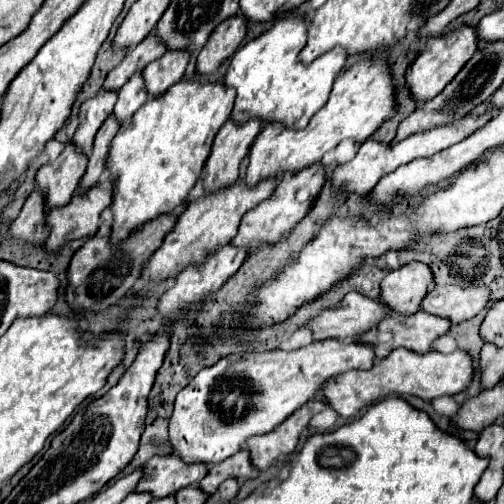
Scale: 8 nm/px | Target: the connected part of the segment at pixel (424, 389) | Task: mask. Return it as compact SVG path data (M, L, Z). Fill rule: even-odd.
M396 348L386 358L378 360L370 370L352 370L334 376L320 388L320 394L342 418L354 418L378 398L390 394L398 394L398 396L410 394L426 402L438 396L454 396L470 384L472 374L474 374L472 358L464 350L454 350L450 354L440 354L440 352L416 354L404 348Z

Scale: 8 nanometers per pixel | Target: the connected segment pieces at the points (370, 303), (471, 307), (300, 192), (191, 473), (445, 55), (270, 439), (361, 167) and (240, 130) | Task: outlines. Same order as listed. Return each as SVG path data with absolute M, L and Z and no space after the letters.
M350 292L344 300L332 308L320 312L316 318L304 324L314 334L314 340L350 340L376 326L390 312L378 302L358 292Z
M434 286L422 300L422 310L460 324L474 318L488 300L488 290L480 286Z
M316 162L308 168L304 168L304 172L288 172L282 176L282 180L278 182L278 188L274 190L274 194L260 202L258 206L254 206L248 214L244 214L242 222L240 222L240 230L238 236L232 240L232 244L242 246L246 244L248 248L252 248L252 244L262 244L262 242L270 242L272 240L280 240L280 236L286 236L312 208L316 196L320 194L322 186L326 182L326 170L322 162Z
M152 456L142 466L142 478L134 492L148 492L152 498L172 496L186 486L196 486L196 480L208 472L204 464L184 464L176 456Z
M462 26L440 38L430 38L424 50L418 54L418 58L406 72L406 80L410 84L414 98L418 102L426 102L434 98L448 82L454 80L454 76L464 68L464 64L474 56L476 50L478 50L478 28L476 26Z
M304 406L304 408L296 410L292 416L288 416L288 420L284 420L284 424L280 424L280 428L274 428L272 432L268 432L264 436L248 438L246 448L250 452L252 466L256 470L266 470L272 460L294 452L294 448L298 444L298 436L308 426L310 418L312 418L312 412L310 412L310 408Z
M474 110L470 112L468 116L464 118L458 118L450 124L442 124L442 126L436 126L432 130L426 130L426 132L418 132L414 136L408 136L408 140L400 140L400 142L394 142L394 144L386 144L386 142L378 142L378 140L366 140L356 158L346 162L346 164L340 164L336 170L334 170L334 188L342 188L346 192L356 192L356 194L368 194L382 176L394 172L396 168L416 160L416 158L430 158L432 154L456 144L456 142L462 142L464 138L468 138L470 134L474 134L478 128L482 128L490 118L494 116L492 110Z
M226 120L226 124L216 134L210 158L206 162L206 176L202 178L204 192L212 194L238 180L240 164L248 156L250 144L262 130L262 120L248 120L248 124L236 124Z

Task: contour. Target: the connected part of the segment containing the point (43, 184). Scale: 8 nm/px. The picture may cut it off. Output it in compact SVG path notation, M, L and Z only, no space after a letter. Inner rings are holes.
M68 142L54 162L48 162L38 170L36 184L48 192L48 210L70 202L86 172L86 164L88 158L82 156L72 142Z

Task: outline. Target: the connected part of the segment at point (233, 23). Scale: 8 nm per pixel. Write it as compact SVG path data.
M232 16L222 24L218 24L198 54L196 60L198 74L210 74L224 60L228 60L242 44L246 30L248 30L248 20L244 16Z

